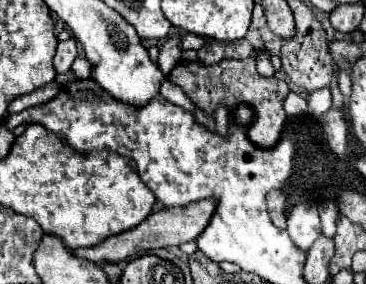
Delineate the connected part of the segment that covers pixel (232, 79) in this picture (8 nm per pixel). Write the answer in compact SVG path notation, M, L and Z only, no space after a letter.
M253 57L241 61L223 59L215 65L203 65L201 61L179 61L167 79L177 87L181 87L191 97L191 101L195 101L195 105L201 107L207 115L215 115L215 109L219 105L225 105L229 113L233 113L239 105L249 105L255 111L251 127L247 127L249 139L261 147L271 147L279 141L287 117L283 101L289 93L289 85L283 79L259 75Z

